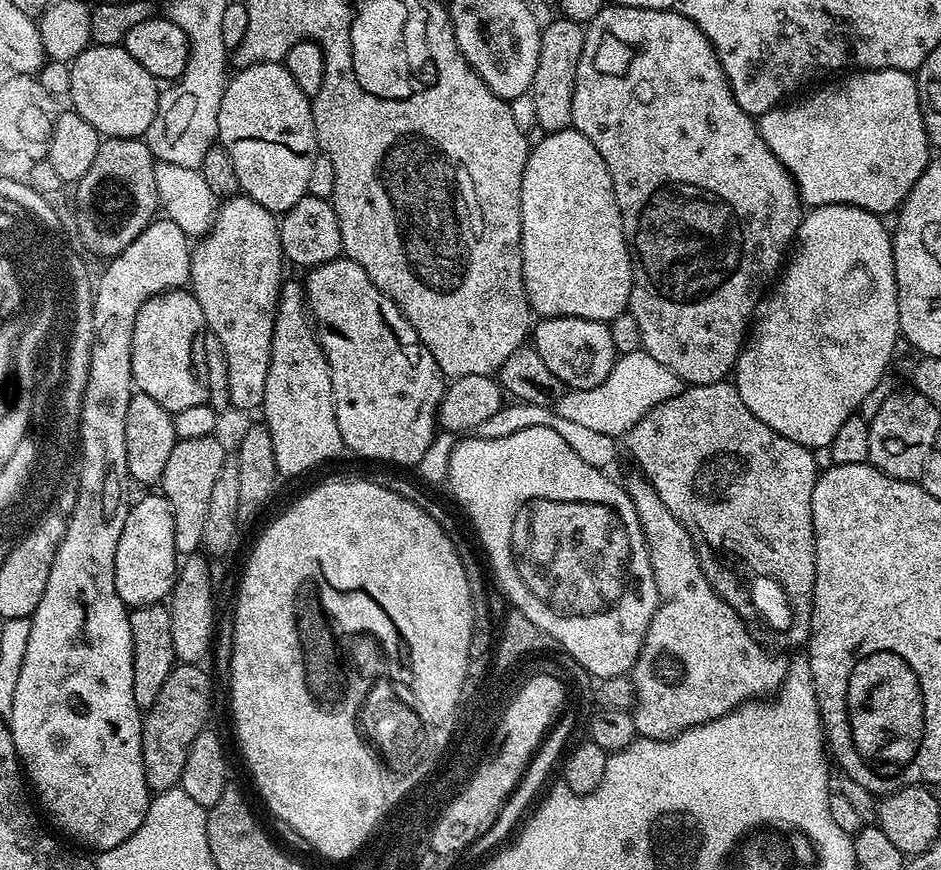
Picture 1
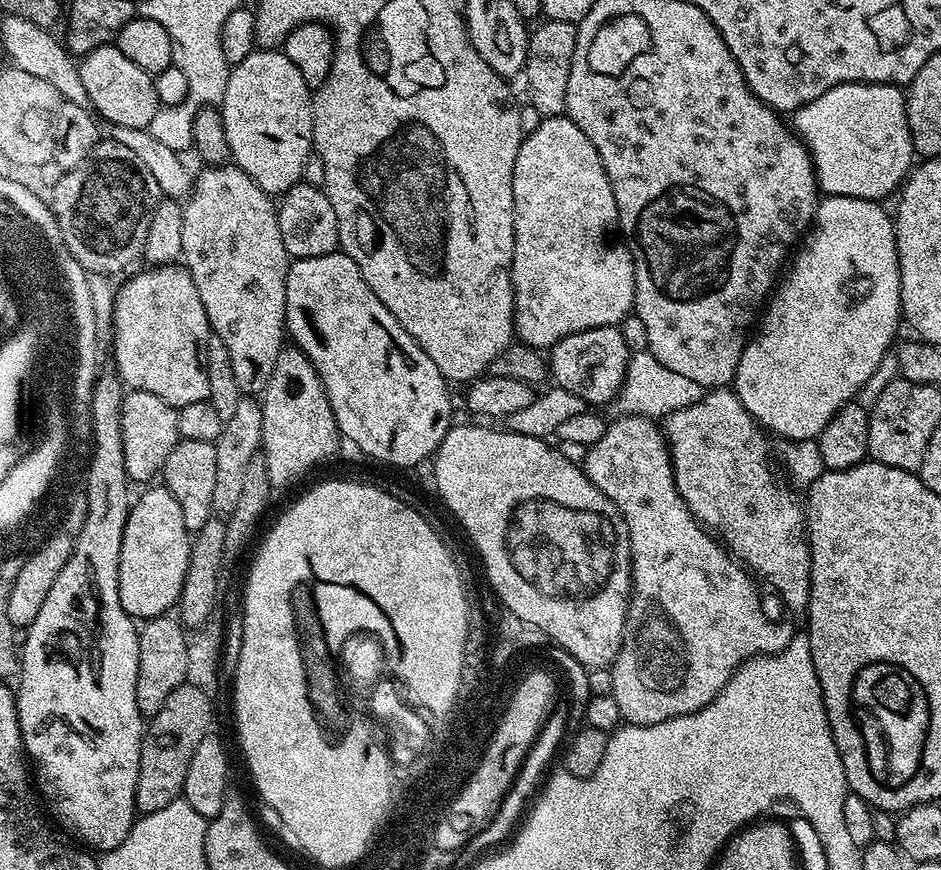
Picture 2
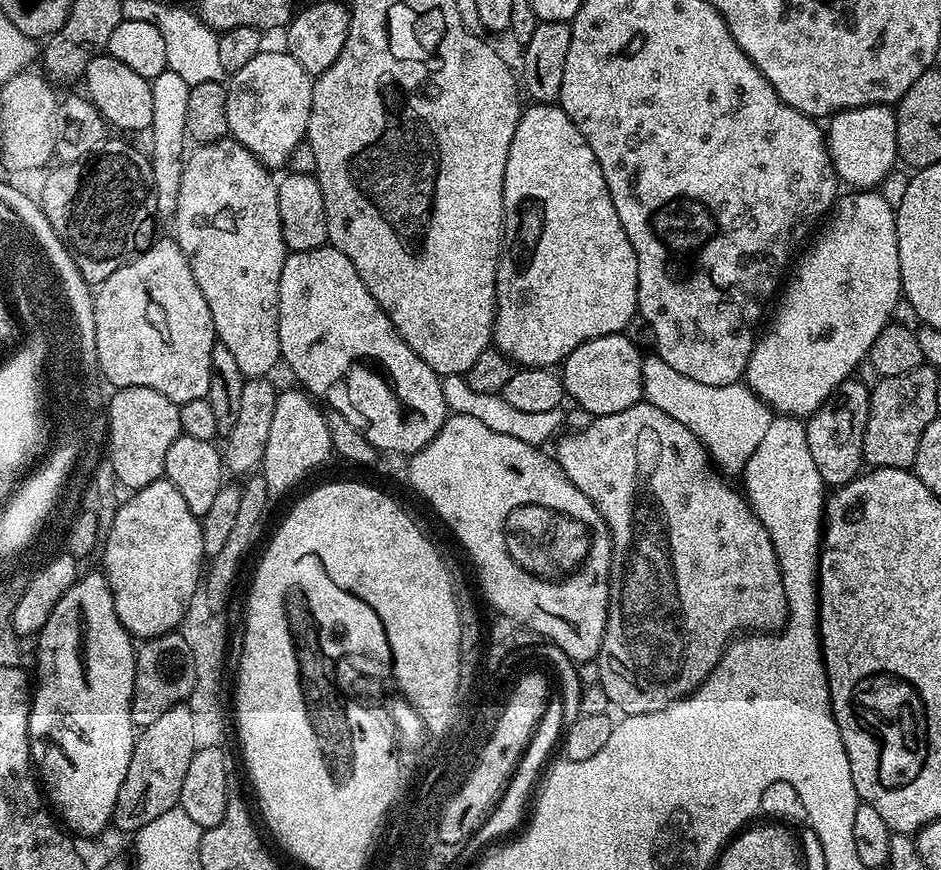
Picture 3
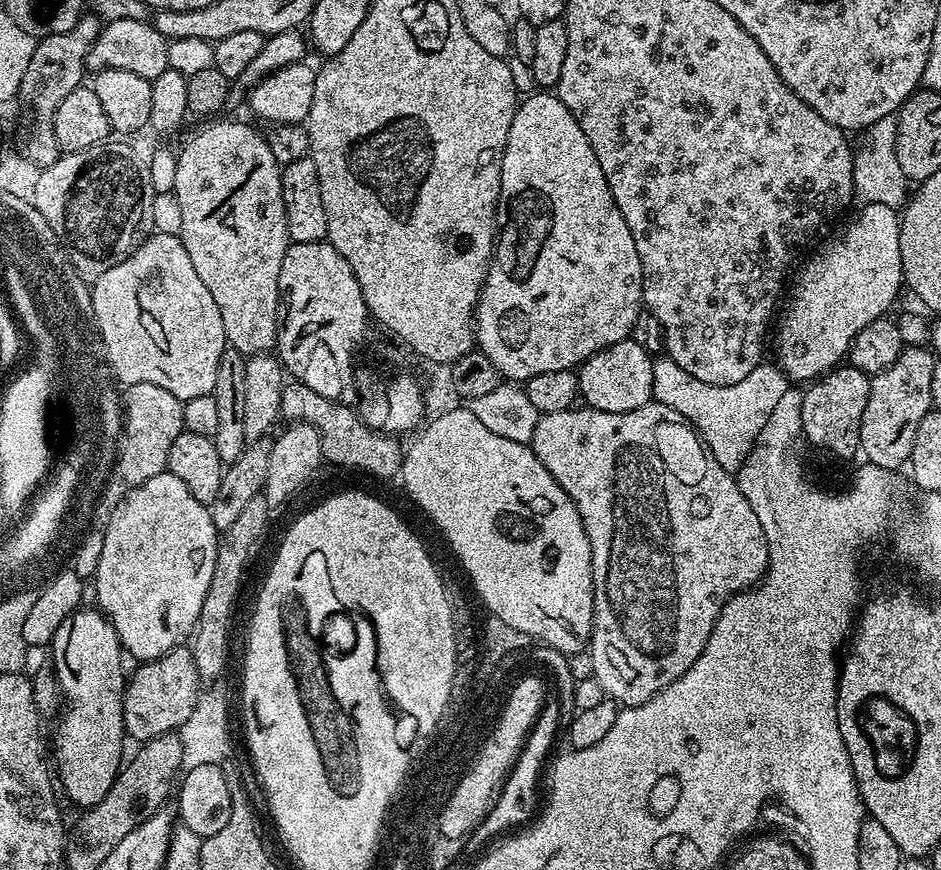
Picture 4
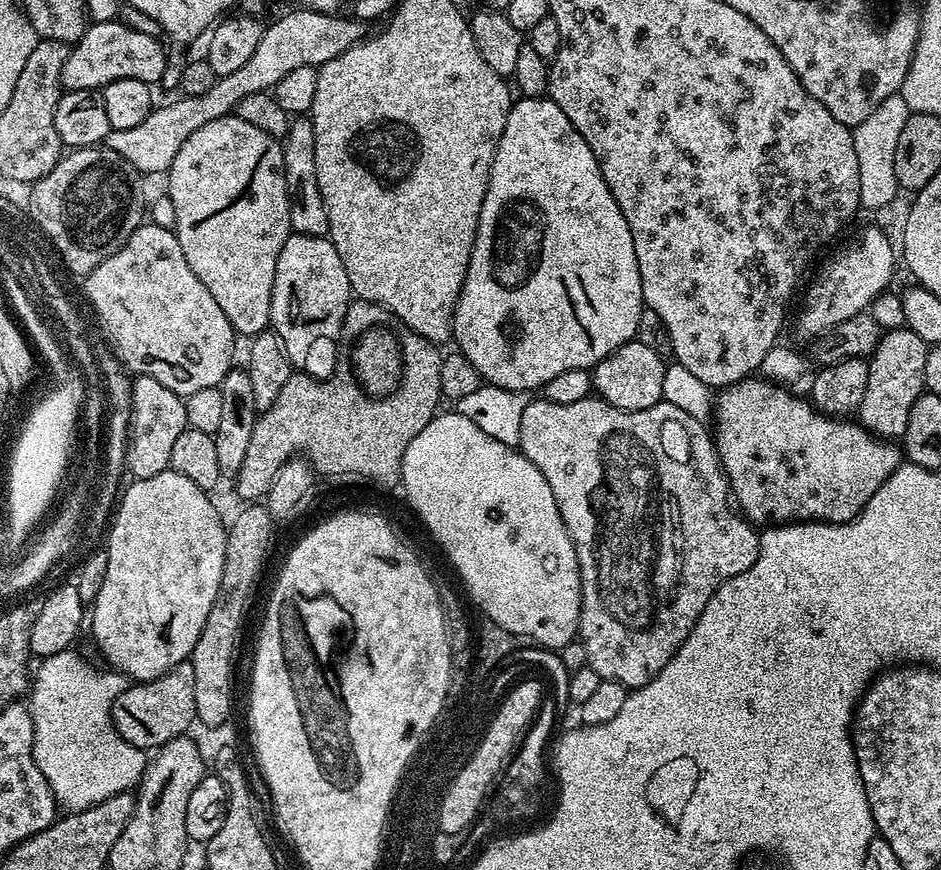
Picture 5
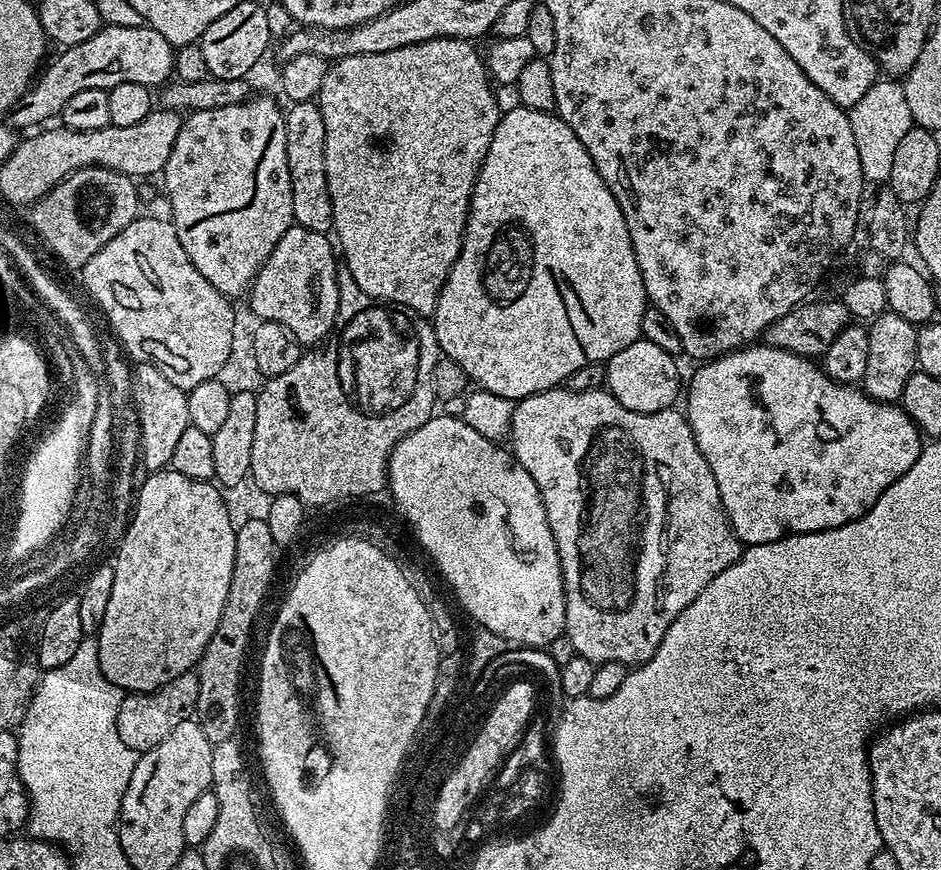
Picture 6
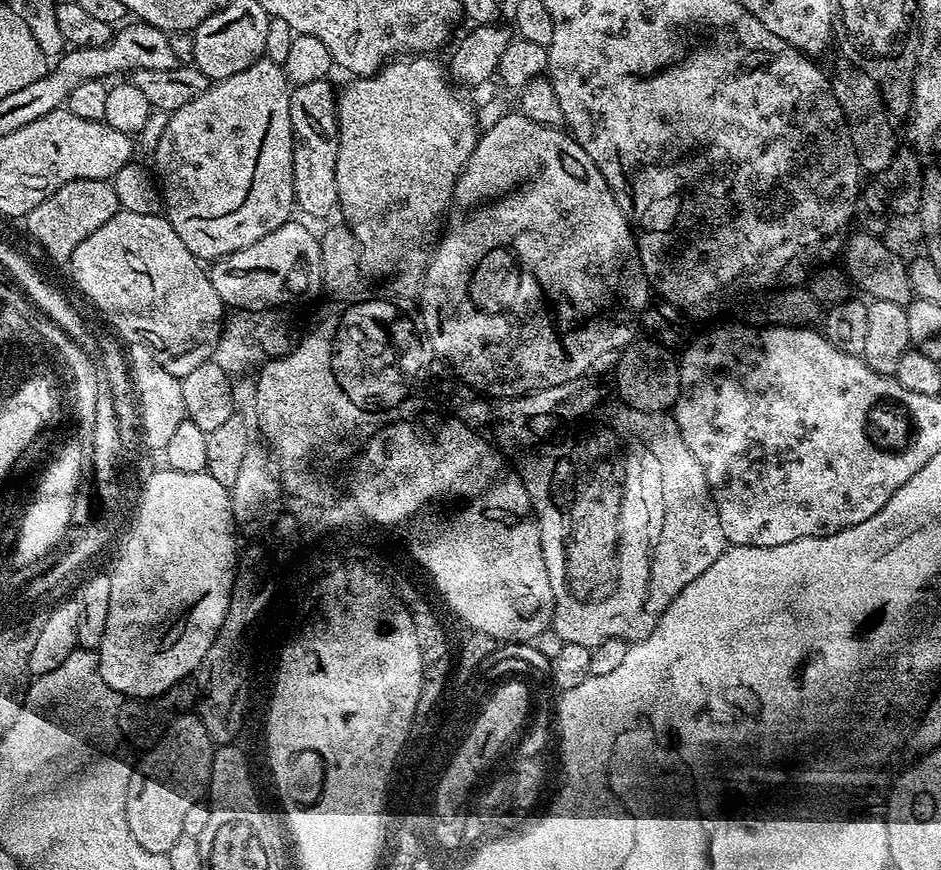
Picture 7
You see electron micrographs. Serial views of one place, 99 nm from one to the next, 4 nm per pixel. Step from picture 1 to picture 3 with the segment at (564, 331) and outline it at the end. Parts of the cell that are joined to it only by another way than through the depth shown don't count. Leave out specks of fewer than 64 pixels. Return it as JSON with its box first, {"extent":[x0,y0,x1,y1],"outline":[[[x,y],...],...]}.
{"extent":[562,332,644,418],"outline":[[[615,332],[582,342],[562,361],[562,375],[567,399],[592,418],[630,410],[641,403],[644,394],[644,356],[627,334]]]}

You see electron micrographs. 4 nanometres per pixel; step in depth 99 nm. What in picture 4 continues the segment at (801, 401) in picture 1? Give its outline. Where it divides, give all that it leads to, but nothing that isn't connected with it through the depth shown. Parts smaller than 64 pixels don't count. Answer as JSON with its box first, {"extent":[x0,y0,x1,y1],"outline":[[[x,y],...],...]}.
{"extent":[776,204,904,382],"outline":[[[864,204],[861,212],[845,226],[841,232],[836,232],[820,249],[817,250],[816,256],[812,256],[804,264],[804,269],[800,272],[800,277],[796,280],[796,285],[792,288],[792,301],[788,304],[788,309],[784,312],[784,317],[780,320],[780,333],[776,336],[776,356],[779,367],[784,369],[785,376],[789,381],[800,382],[796,380],[804,380],[803,382],[811,382],[824,375],[825,372],[831,372],[847,357],[848,350],[852,343],[856,340],[858,333],[866,326],[870,326],[870,322],[881,319],[885,315],[884,312],[896,300],[900,288],[904,284],[904,271],[902,270],[902,254],[900,253],[900,216],[897,209],[890,206],[878,206],[877,204]]]}

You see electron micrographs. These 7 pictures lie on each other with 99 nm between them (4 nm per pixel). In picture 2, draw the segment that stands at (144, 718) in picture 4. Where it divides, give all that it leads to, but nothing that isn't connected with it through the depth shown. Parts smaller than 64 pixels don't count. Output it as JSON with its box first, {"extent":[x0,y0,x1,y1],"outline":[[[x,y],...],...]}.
{"extent":[136,614,189,718],"outline":[[[165,614],[155,616],[153,620],[143,621],[139,625],[138,646],[140,647],[140,657],[138,658],[138,682],[136,683],[136,701],[138,702],[138,710],[141,716],[151,718],[158,710],[162,710],[162,702],[166,702],[166,698],[170,698],[170,694],[174,694],[174,690],[178,690],[178,686],[182,686],[187,681],[187,652],[189,637],[185,634],[185,625],[181,623],[175,615]]]}

